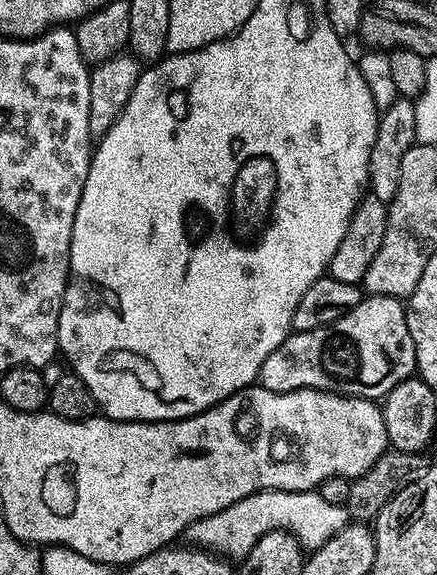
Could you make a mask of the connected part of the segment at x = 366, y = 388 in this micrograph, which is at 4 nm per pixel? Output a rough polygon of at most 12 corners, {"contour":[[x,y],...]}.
{"contour":[[365,296],[263,360],[271,392],[384,399],[417,369],[402,299]]}

